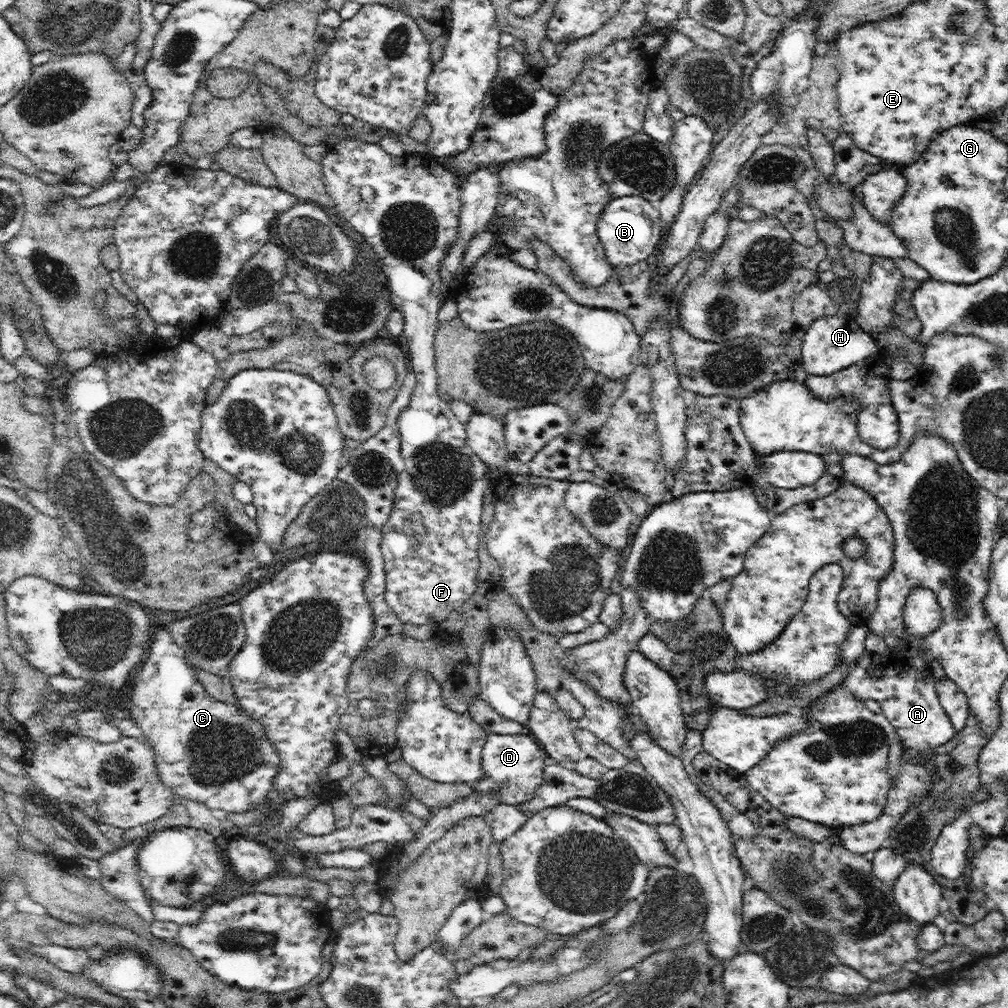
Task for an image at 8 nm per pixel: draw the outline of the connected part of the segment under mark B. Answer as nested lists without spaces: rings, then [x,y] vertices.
[[[638,195],[614,197],[601,212],[597,222],[597,233],[604,247],[606,258],[613,268],[626,268],[634,262],[652,260],[662,238],[660,213],[655,203]]]

